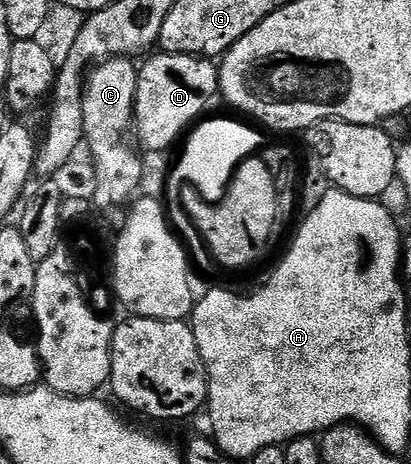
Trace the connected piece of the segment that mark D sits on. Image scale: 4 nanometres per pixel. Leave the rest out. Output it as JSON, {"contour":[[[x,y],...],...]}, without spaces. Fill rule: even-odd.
{"contour":[[[163,50],[149,55],[144,62],[136,74],[136,105],[132,111],[134,140],[136,136],[135,143],[141,149],[164,152],[205,115],[204,107],[211,102],[212,95],[215,97],[220,91],[220,69],[207,56]]]}

